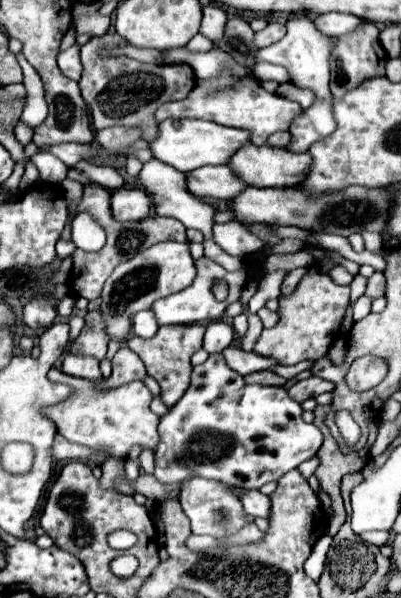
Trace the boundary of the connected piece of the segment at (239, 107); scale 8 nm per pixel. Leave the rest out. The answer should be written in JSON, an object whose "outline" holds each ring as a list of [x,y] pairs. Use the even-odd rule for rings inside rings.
{"outline":[[[221,74],[219,78],[213,78],[213,80],[197,80],[195,88],[191,90],[191,94],[187,98],[179,100],[179,102],[167,102],[167,106],[161,106],[157,110],[155,118],[157,118],[157,122],[163,122],[167,118],[173,118],[173,120],[177,120],[177,118],[211,120],[211,122],[219,122],[223,126],[251,130],[251,142],[265,144],[273,132],[289,130],[291,122],[301,112],[303,112],[303,108],[297,102],[263,90],[255,78],[253,80],[251,78],[237,80],[229,74]],[[181,112],[191,112],[191,114],[181,116]]]}

